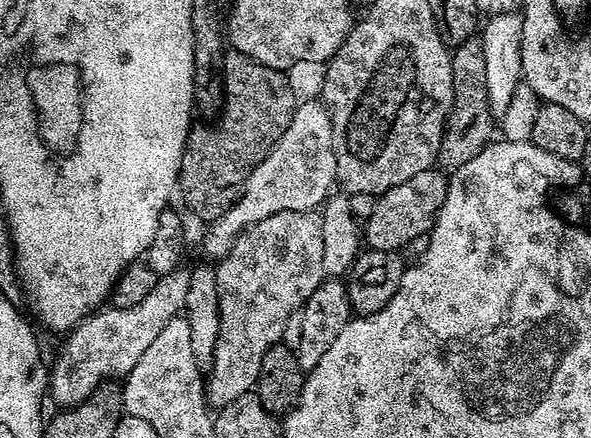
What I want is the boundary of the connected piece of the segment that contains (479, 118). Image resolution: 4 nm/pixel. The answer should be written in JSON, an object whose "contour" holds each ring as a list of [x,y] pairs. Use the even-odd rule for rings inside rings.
{"contour":[[[480,36],[467,39],[456,46],[451,56],[453,58],[451,63],[453,106],[437,152],[440,164],[449,171],[463,167],[463,163],[475,159],[475,155],[479,155],[479,151],[483,151],[483,147],[490,144],[494,136],[492,133],[495,133],[495,118],[487,97],[487,66]]]}

